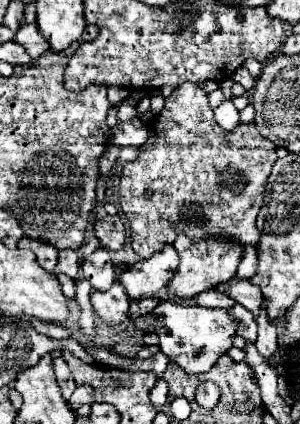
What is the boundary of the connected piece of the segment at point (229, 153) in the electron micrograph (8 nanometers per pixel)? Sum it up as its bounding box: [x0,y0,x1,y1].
[119,83,277,259]

